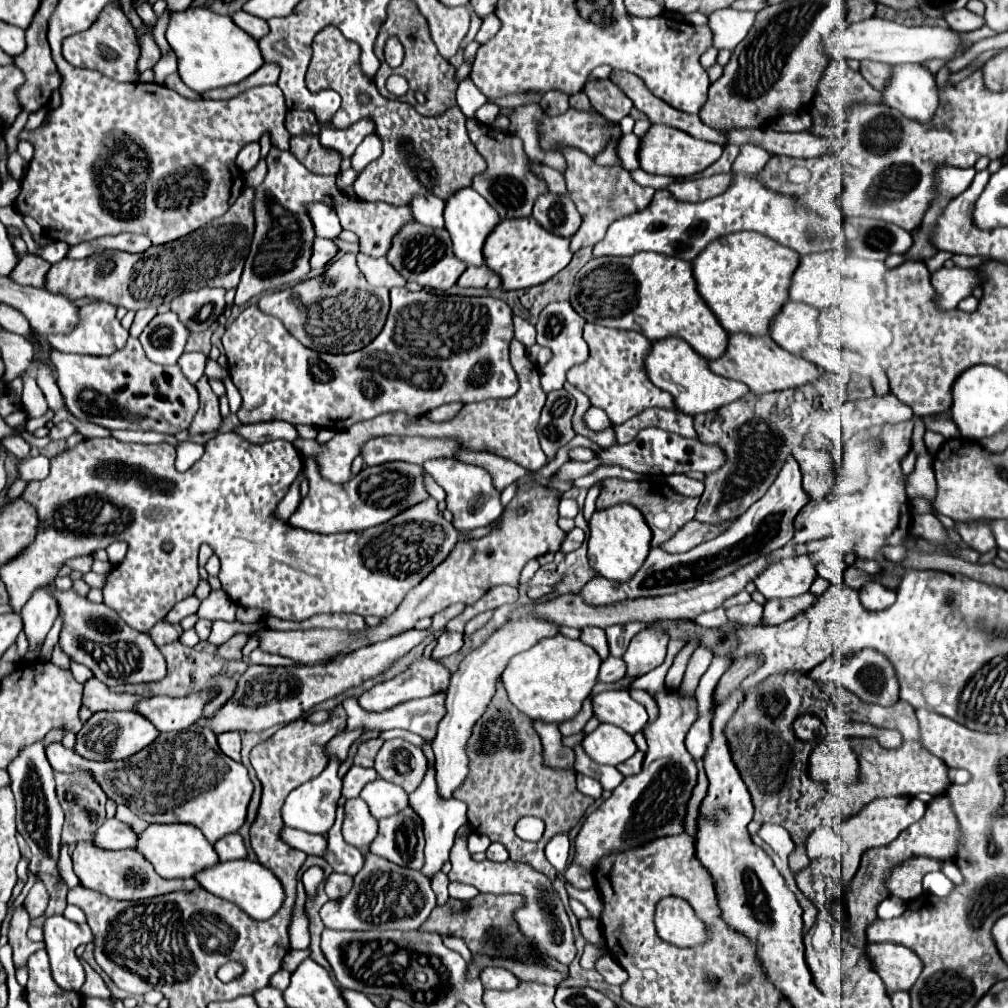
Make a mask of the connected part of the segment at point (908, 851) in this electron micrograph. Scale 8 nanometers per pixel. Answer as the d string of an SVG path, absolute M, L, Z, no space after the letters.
M935 796L927 804L925 818L907 828L905 832L899 834L897 840L893 840L887 846L881 848L871 848L863 854L861 866L849 884L849 902L847 902L847 912L849 912L849 922L847 922L847 932L855 934L861 942L865 942L865 926L871 924L875 916L875 908L881 900L889 896L889 890L885 886L887 876L891 870L913 856L929 856L937 860L953 860L955 858L955 846L957 846L957 836L959 836L959 824L955 822L955 814L951 814L951 804L947 802L947 796Z

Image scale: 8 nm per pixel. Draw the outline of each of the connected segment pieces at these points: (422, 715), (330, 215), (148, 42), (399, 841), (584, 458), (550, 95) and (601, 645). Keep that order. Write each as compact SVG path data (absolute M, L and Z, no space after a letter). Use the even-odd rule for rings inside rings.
M433 694L429 698L417 698L411 702L405 702L403 706L395 706L395 710L387 710L385 714L363 714L363 708L357 704L357 699L353 696L343 700L343 708L347 710L347 728L353 730L357 726L365 726L367 730L389 730L389 728L401 728L401 730L409 730L413 734L419 734L421 738L433 742L435 734L437 734L437 726L439 720L445 716L445 694Z
M309 202L309 204L305 204L305 210L307 210L313 230L319 238L329 238L329 240L337 238L337 234L341 232L341 224L339 224L339 218L333 208L329 208L323 202Z
M149 28L149 32L141 38L141 58L137 62L139 74L145 72L147 68L153 68L159 58L161 58L161 52L159 52L159 48L157 48L153 36L151 36L151 28Z
M411 806L393 816L381 818L379 832L369 846L371 854L411 870L419 870L419 866L423 866L423 848L425 838L421 818Z
M573 448L569 450L569 460L571 462L589 462L593 458L593 450L589 448Z
M549 90L541 100L541 108L547 114L563 114L563 110L569 108L569 96L561 90Z
M587 628L581 632L581 642L585 642L587 646L591 646L601 660L605 660L609 656L609 646L607 646L607 636L603 630L599 628Z

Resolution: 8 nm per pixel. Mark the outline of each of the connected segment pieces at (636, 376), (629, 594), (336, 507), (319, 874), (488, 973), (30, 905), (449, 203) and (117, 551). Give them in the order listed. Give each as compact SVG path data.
M585 324L583 338L589 344L589 358L587 362L569 370L567 382L579 388L589 398L591 406L605 410L611 424L623 424L625 420L633 418L637 412L651 406L675 408L671 396L659 390L657 386L653 386L647 374L643 374L643 358L651 348L651 342L643 338L643 334Z
M789 456L785 466L781 468L777 480L767 490L767 494L759 502L755 502L755 506L751 506L737 522L733 522L733 526L727 532L723 532L717 538L703 542L683 554L667 554L663 550L651 548L643 566L637 570L637 574L631 580L617 582L617 580L607 580L603 576L595 576L583 588L581 594L589 602L593 602L593 606L603 606L605 602L621 602L621 600L639 598L639 596L675 594L679 590L695 588L703 582L713 582L713 580L725 578L727 574L735 572L739 566L745 566L747 562L751 562L759 556L767 556L773 550L779 550L787 542L791 542L791 538L795 534L793 520L807 502L809 502L809 496L801 486L799 464L793 456Z
M305 458L305 478L309 482L309 494L299 502L297 510L291 514L287 524L319 534L367 530L371 526L391 520L407 506L429 498L423 486L423 468L411 466L407 462L389 462L373 468L367 466L357 476L353 476L347 482L347 486L335 486L319 474L319 466L315 460Z
M313 866L313 868L305 870L301 882L303 882L305 892L307 892L309 898L315 898L315 896L317 896L317 886L319 886L321 880L323 880L323 870L321 870L319 866Z
M493 966L485 968L481 972L479 980L481 980L483 988L487 988L487 990L511 990L511 988L515 988L519 984L519 980L509 970L493 968Z
M36 877L35 886L33 886L33 890L29 892L29 896L25 898L25 902L23 902L23 906L25 906L25 910L27 910L27 914L29 914L29 918L31 920L35 920L35 918L39 918L39 916L43 916L45 914L45 910L47 910L47 902L49 902L49 896L45 894L45 886L40 878Z
M463 188L463 190L457 190L455 194L451 194L451 198L445 200L445 210L443 210L443 218L445 218L445 228L447 232L451 234L451 240L453 240L453 254L471 264L471 266L479 266L483 264L483 242L487 238L487 234L499 224L499 214L495 214L495 210L491 210L491 204L475 194L475 190L471 188Z
M121 540L113 542L111 546L107 546L109 562L113 562L113 564L119 564L119 562L125 558L125 552L127 552L127 544L125 544L125 542L121 542Z

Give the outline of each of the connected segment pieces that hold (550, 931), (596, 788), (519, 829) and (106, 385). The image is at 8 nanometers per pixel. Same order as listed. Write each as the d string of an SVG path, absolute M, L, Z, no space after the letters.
M456 838L451 848L451 872L449 872L449 880L455 882L463 882L463 884L471 884L475 886L481 894L519 894L523 896L523 906L515 910L513 918L521 930L521 934L527 940L527 946L531 946L531 956L533 958L551 958L557 960L561 964L571 964L571 960L575 958L575 938L571 932L571 924L567 918L567 912L559 900L559 894L555 892L551 880L533 870L527 864L521 862L491 862L491 860L483 860L483 862L475 862L467 849L466 838Z
M577 774L577 790L591 796L591 798L599 798L601 792L603 792L601 784L595 778L589 778L589 776L583 776L583 774Z
M521 818L515 826L515 834L521 840L527 842L537 842L545 832L545 822L541 818Z
M129 338L127 346L107 358L91 358L79 354L63 354L51 352L51 364L55 366L57 384L65 398L67 410L83 422L93 422L109 430L153 430L177 436L179 432L187 430L193 416L199 410L199 394L197 388L183 376L181 368L175 366L161 366L147 360L141 344L137 338Z

